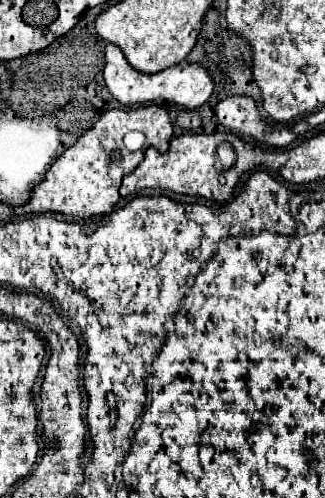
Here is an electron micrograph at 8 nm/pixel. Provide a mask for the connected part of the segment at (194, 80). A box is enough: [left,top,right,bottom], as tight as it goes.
[105,44,213,110]

